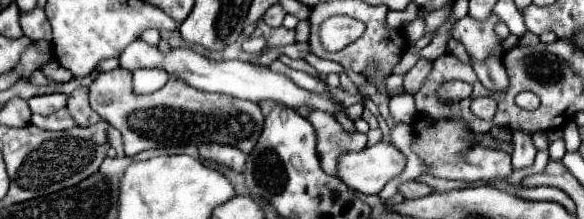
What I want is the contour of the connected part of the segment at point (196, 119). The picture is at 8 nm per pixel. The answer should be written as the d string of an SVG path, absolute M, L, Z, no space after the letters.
M123 67L99 73L99 77L89 85L89 103L101 119L109 121L111 127L119 129L125 143L125 153L129 157L157 147L185 147L203 143L221 143L249 153L253 149L253 139L261 135L263 115L257 103L235 99L223 93L205 93L169 77L169 81L155 93L133 95L131 71Z

